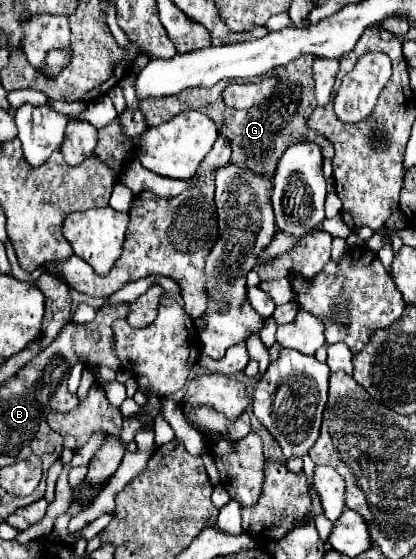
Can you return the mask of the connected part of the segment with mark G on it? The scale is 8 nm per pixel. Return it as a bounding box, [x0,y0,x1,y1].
[139,56,333,178]

